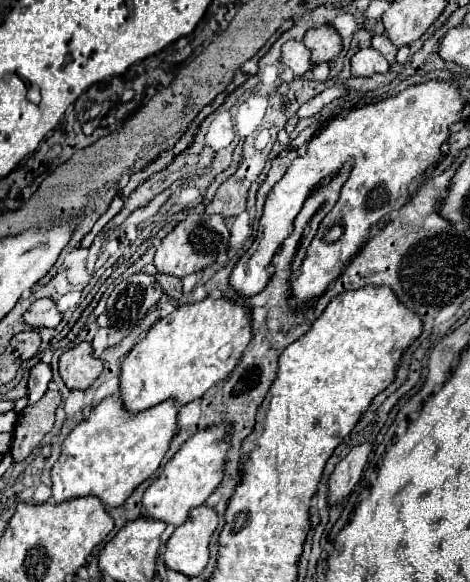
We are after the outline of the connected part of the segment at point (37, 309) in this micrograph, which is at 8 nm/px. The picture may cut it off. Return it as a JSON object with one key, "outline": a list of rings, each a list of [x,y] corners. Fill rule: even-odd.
{"outline":[[[48,298],[34,300],[32,306],[22,314],[22,320],[30,328],[54,328],[60,324],[62,314],[56,310],[56,304]]]}

